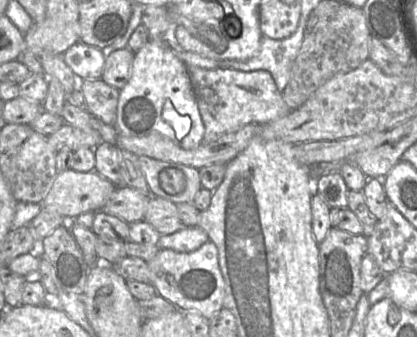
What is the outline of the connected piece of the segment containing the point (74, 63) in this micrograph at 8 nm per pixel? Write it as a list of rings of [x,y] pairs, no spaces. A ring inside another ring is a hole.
[[[78,42],[65,51],[62,58],[78,77],[101,79],[106,60],[102,49]]]

